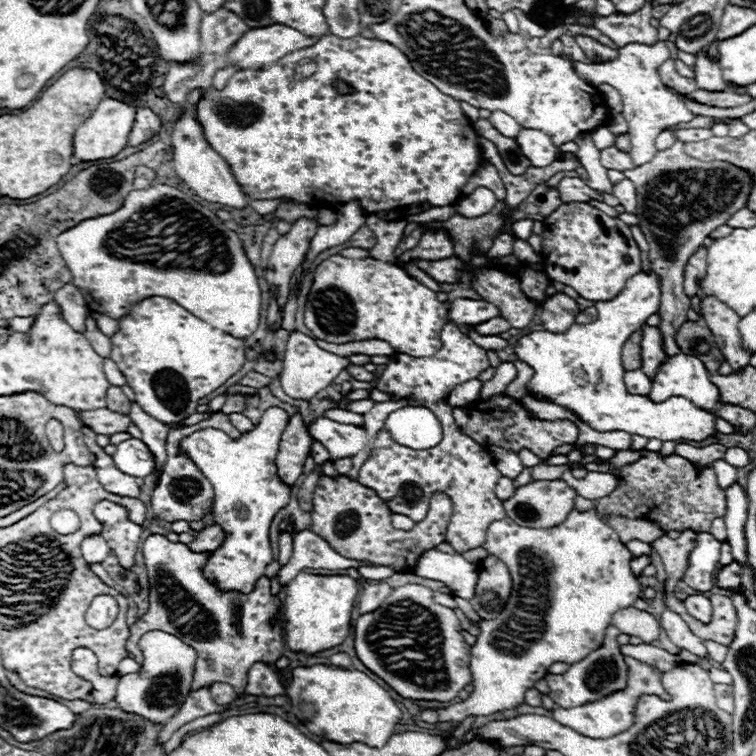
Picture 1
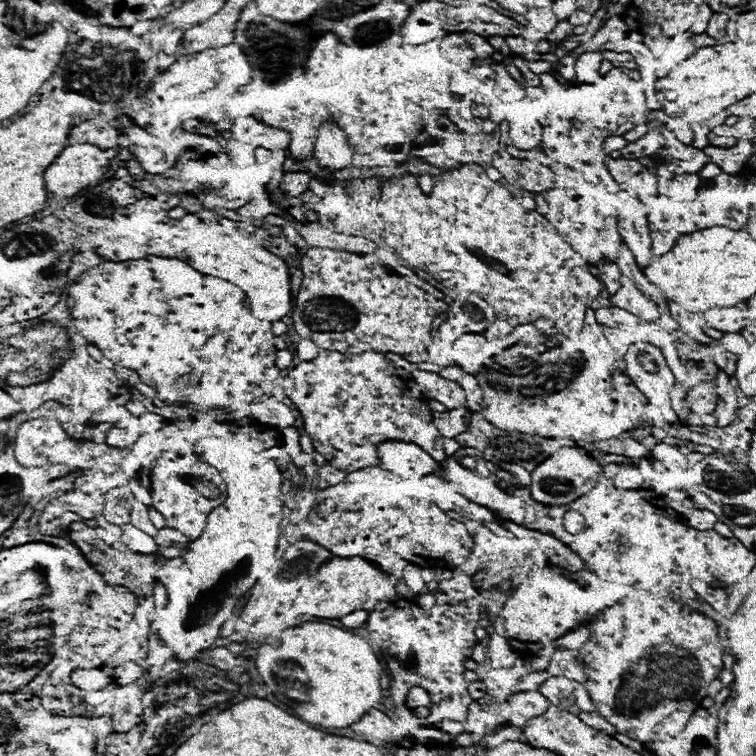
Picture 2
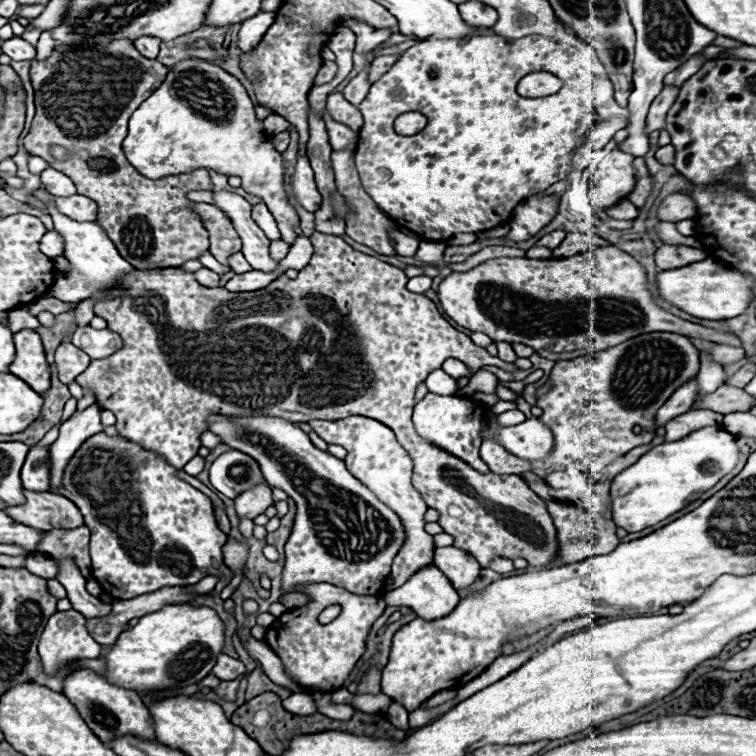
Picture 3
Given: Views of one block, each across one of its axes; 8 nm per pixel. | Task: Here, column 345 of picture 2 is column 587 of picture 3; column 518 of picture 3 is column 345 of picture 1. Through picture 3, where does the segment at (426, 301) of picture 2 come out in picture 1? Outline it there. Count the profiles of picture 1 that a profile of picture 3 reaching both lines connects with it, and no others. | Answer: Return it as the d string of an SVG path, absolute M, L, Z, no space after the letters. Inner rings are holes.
M340 254L316 266L304 306L304 324L320 340L344 344L376 338L414 358L432 356L442 348L440 332L446 322L448 304L438 302L436 292L410 278L402 266L374 258L352 260Z

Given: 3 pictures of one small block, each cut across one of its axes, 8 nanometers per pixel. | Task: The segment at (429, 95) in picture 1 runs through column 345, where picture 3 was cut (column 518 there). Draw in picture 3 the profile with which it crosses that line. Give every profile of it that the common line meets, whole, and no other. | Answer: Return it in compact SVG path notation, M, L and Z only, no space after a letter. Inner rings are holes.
M530 34L518 40L510 40L510 38L502 38L502 36L472 36L472 38L464 38L464 40L420 40L418 44L414 44L412 48L408 48L398 62L378 80L372 84L368 96L364 98L364 102L360 104L360 112L364 114L364 126L360 130L360 140L358 140L358 152L356 152L356 166L360 172L360 180L362 180L362 188L370 194L370 198L400 226L406 226L408 230L416 232L418 236L426 238L426 240L448 240L450 236L458 234L458 232L482 232L482 230L490 230L496 228L504 222L510 220L512 210L526 200L532 194L538 194L542 190L546 190L550 184L564 180L572 166L572 154L574 148L578 148L582 136L586 136L586 132L590 132L590 128L594 128L596 124L596 108L592 104L592 98L584 96L582 90L578 90L576 86L576 72L580 72L580 62L576 58L576 50L568 48L552 38L546 36L538 36L538 34ZM536 70L544 70L550 72L558 78L566 78L564 86L550 96L542 96L542 98L522 98L516 94L516 84L520 82L520 78L524 78L530 72ZM404 112L420 112L428 118L428 124L424 130L420 130L414 136L400 136L394 132L392 122L404 114Z

